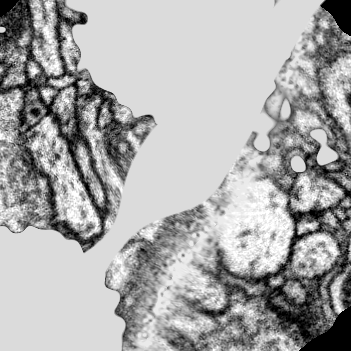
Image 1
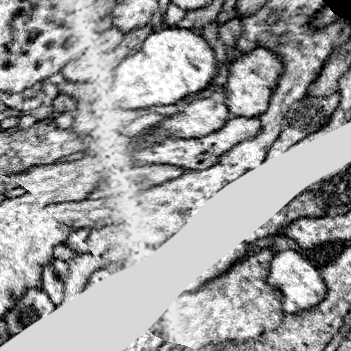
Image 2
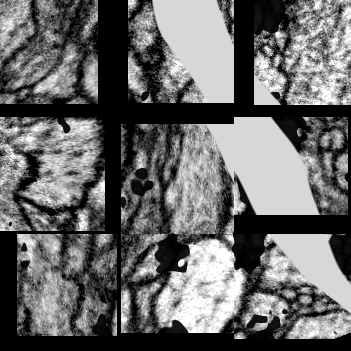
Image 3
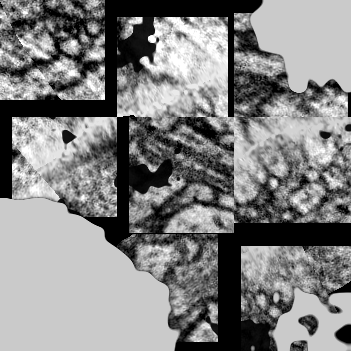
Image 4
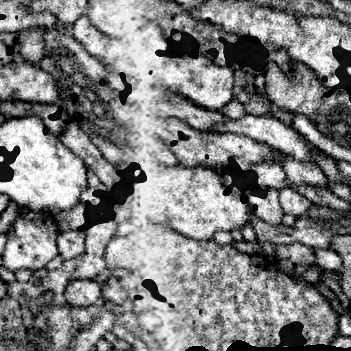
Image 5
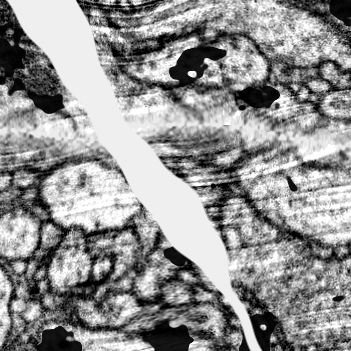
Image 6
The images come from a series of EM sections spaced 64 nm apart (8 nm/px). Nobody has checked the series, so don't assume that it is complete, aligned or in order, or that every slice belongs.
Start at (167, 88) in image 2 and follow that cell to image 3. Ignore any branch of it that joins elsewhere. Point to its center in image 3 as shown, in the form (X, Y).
(201, 295)

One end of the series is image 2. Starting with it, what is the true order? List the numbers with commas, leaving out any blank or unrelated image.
2, 6, 1, 4, 5, 3

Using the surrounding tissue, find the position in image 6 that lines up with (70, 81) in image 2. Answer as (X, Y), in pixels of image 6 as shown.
(138, 306)

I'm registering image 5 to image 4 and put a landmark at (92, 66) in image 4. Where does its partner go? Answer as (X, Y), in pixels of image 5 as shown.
(245, 137)

